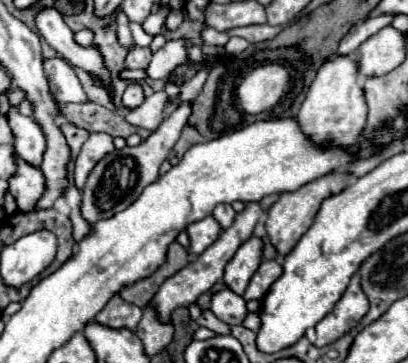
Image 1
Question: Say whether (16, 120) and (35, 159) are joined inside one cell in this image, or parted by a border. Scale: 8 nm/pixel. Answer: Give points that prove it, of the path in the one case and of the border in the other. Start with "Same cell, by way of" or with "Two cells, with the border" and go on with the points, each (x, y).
Same cell, by way of (38, 144)

